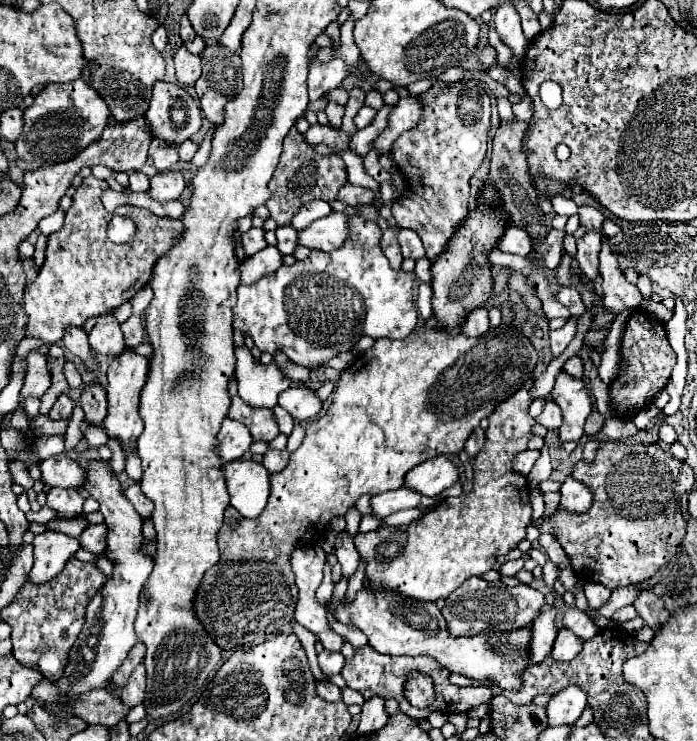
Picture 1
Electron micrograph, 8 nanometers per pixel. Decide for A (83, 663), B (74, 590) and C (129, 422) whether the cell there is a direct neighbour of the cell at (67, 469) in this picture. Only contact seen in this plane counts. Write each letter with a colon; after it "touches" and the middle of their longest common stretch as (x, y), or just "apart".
A: touches (86, 479)
B: apart
C: apart

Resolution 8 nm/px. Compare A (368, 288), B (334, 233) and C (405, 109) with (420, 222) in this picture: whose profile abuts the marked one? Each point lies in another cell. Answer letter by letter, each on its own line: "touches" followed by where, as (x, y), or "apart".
A: apart
B: apart
C: touches (413, 126)

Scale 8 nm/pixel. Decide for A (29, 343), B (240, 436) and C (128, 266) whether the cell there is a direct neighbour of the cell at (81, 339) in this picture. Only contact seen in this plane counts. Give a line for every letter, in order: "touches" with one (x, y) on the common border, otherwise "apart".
A: apart
B: apart
C: touches (67, 327)

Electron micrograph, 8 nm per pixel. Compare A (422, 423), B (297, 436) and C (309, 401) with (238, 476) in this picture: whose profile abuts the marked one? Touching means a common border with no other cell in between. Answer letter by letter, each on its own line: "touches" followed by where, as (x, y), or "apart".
A: touches (264, 507)
B: apart
C: apart

